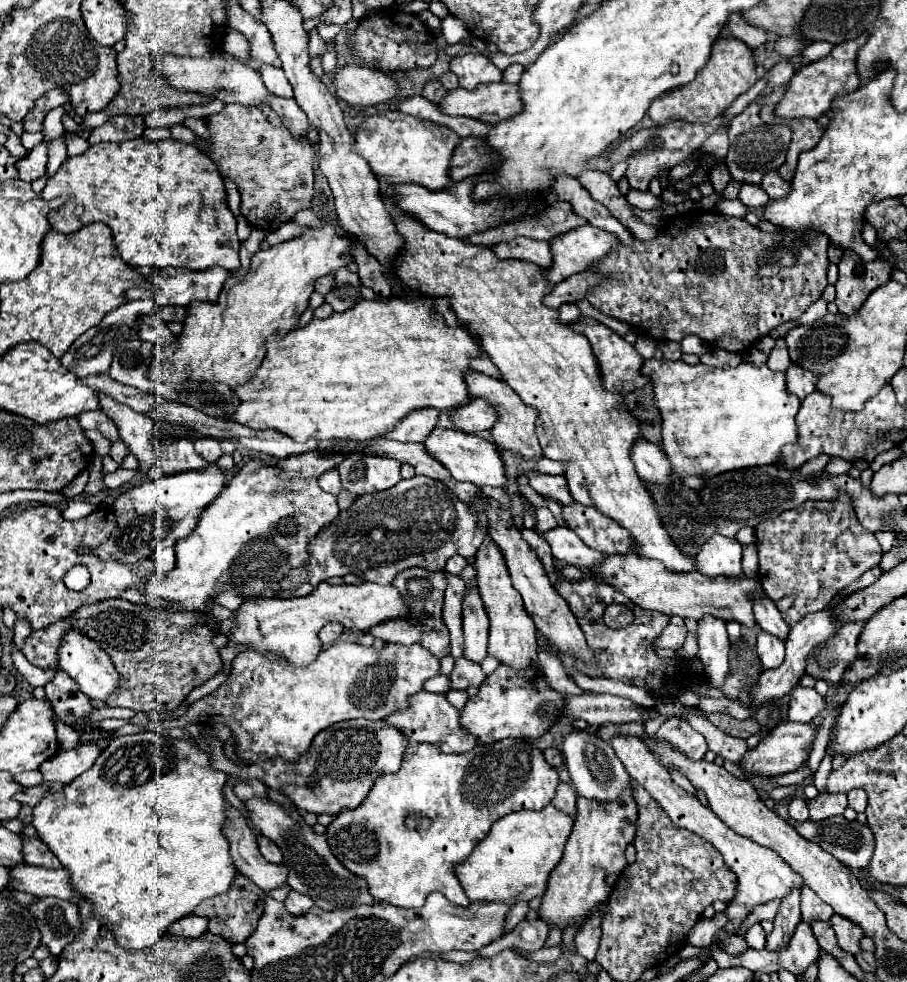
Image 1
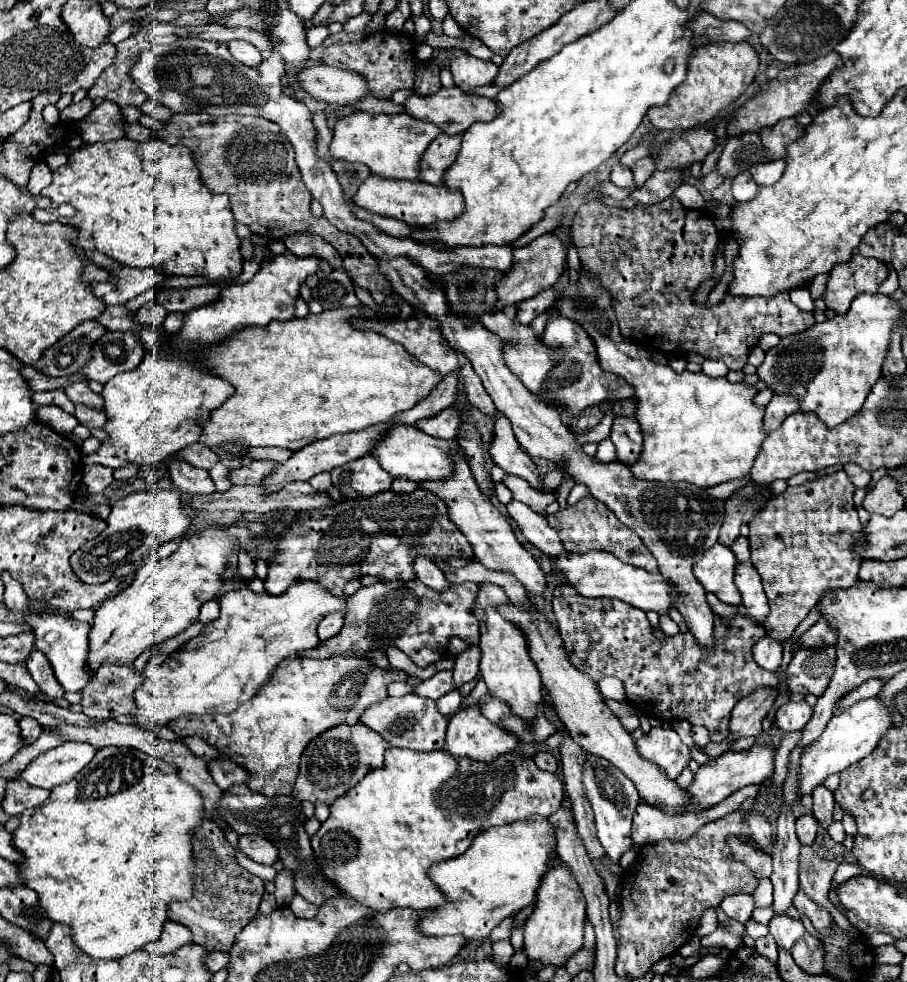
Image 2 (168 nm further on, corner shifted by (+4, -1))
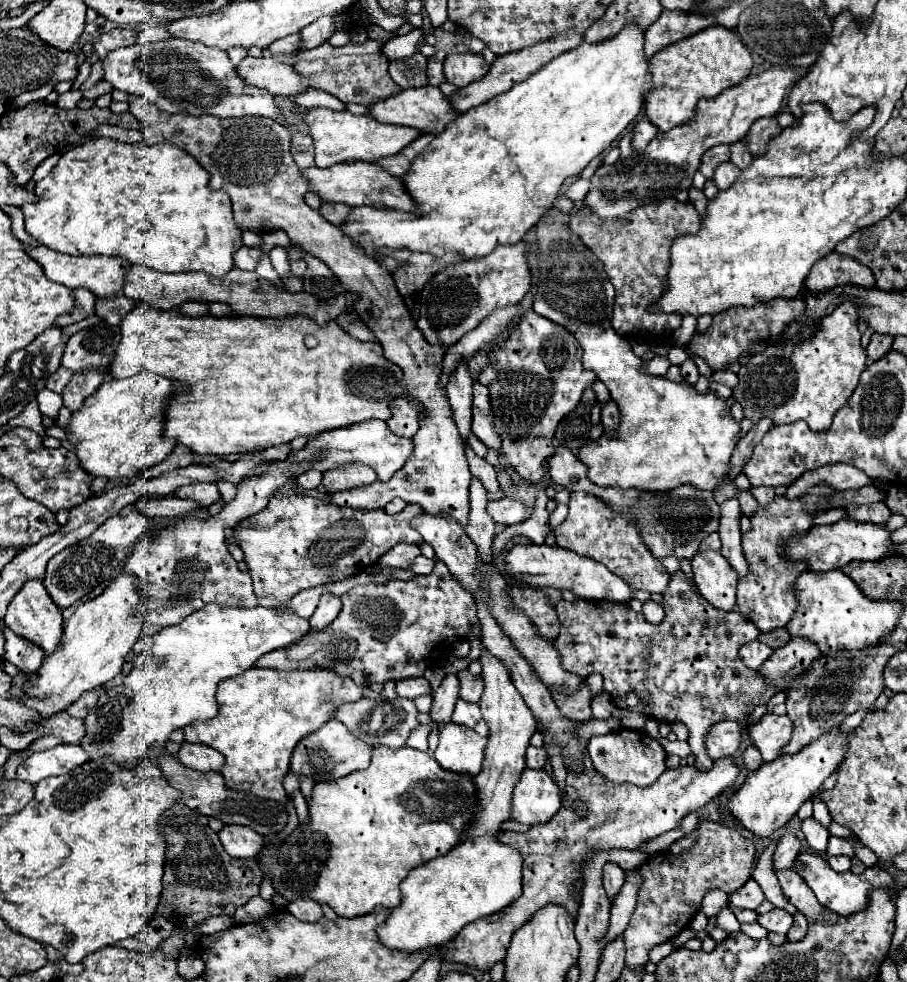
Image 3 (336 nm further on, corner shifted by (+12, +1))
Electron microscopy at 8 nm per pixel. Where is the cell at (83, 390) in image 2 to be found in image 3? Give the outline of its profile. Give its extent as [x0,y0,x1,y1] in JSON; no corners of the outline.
[47,366,73,394]

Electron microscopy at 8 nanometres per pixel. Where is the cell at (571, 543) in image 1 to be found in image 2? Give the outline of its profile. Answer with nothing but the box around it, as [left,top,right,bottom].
[507,500,565,558]

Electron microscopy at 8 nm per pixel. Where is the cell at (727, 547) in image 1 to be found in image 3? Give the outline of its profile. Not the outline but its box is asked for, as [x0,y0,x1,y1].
[691,552,737,610]

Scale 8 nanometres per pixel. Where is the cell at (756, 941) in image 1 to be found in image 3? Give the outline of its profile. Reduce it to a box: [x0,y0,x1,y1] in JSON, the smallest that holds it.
[753,844,797,914]

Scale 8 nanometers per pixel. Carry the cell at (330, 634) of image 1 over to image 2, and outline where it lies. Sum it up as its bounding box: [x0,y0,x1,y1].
[319,612,343,640]

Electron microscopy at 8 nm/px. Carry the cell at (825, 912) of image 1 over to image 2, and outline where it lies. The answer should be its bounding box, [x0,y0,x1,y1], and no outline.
[799,845,858,934]

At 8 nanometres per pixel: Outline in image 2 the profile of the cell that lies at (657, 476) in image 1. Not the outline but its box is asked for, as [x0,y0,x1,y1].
[609,416,643,464]

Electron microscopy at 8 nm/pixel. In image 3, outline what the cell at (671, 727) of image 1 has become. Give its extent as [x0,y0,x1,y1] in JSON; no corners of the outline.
[587,728,667,786]

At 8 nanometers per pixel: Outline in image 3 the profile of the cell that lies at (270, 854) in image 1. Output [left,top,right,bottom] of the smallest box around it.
[219,826,265,858]

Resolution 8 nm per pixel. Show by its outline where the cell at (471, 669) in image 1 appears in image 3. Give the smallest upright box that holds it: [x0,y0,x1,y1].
[397,678,431,698]

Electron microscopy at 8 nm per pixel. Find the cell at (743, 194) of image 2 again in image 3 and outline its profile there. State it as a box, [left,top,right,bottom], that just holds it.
[713,162,741,190]

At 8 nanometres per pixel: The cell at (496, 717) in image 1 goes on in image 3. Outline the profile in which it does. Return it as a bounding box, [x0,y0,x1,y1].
[433,722,485,776]

